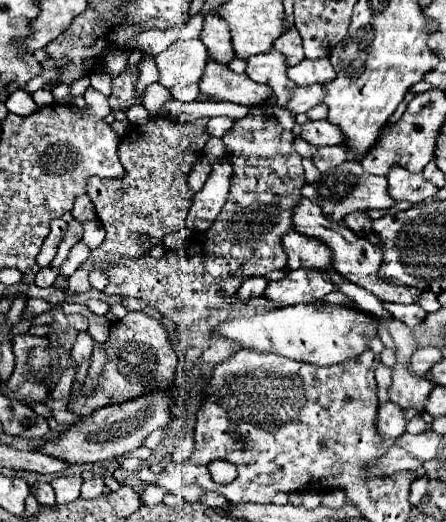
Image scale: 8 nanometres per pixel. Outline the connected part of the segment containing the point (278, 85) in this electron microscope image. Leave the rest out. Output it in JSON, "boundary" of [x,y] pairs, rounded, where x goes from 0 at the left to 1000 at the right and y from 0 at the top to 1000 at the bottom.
{"boundary":[[[605,94],[605,102],[570,105],[556,113],[552,144],[574,159],[605,163],[623,182],[632,182],[664,167],[650,159],[641,132],[646,132],[641,109],[632,109],[632,102],[623,102],[619,94]]]}

